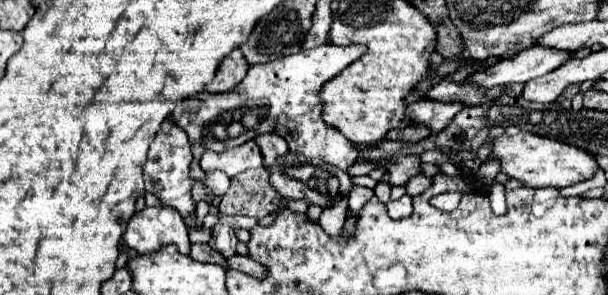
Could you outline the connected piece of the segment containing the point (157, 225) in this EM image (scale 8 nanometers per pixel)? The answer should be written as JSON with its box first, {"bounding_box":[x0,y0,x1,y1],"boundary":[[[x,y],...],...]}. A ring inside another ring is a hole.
{"bounding_box":[123,207,191,255],"boundary":[[[145,207],[141,213],[135,213],[123,233],[123,243],[135,249],[139,255],[155,253],[171,243],[177,245],[179,253],[183,255],[189,255],[189,249],[191,249],[191,241],[187,237],[187,225],[179,215],[179,211],[175,211],[173,207]]]}

